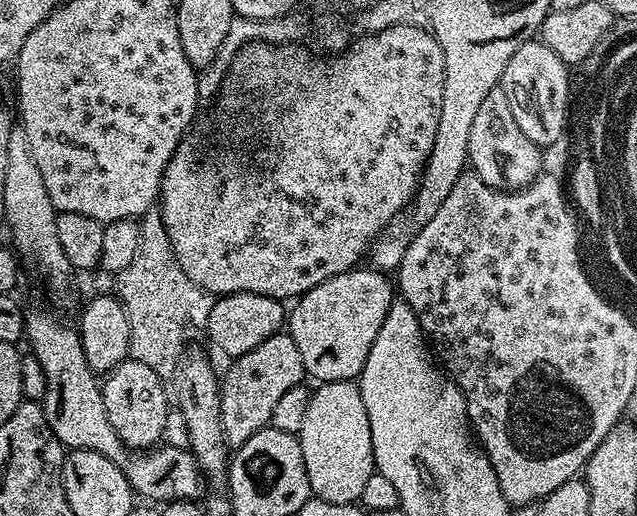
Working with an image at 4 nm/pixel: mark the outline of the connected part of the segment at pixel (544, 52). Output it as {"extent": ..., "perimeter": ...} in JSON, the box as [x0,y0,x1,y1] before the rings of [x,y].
{"extent":[500,41,572,149],"perimeter":[[[531,41],[520,45],[520,49],[512,53],[512,61],[508,61],[502,74],[500,86],[508,97],[508,105],[512,105],[516,125],[524,129],[524,137],[528,137],[528,141],[543,149],[554,145],[559,128],[564,127],[563,100],[572,82],[572,76],[566,71],[569,71],[567,64],[562,63],[548,45]]]}

